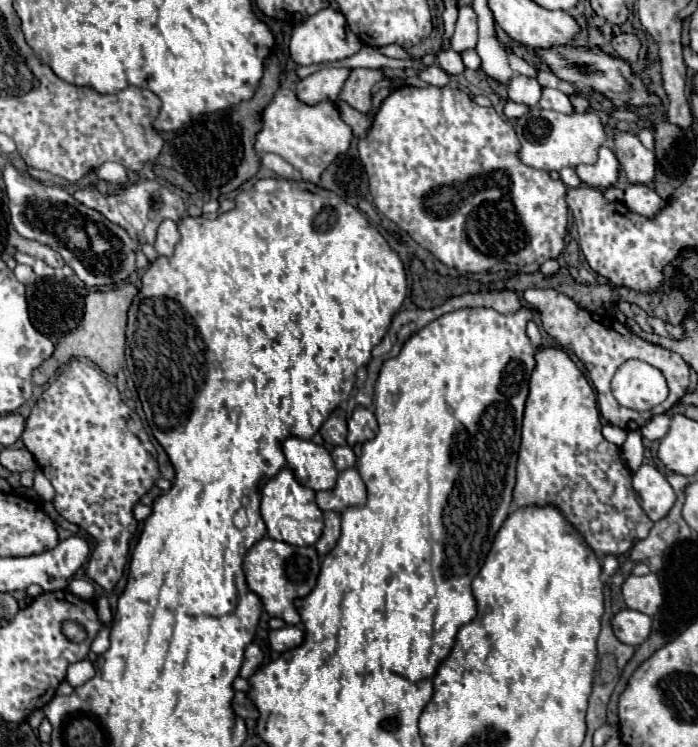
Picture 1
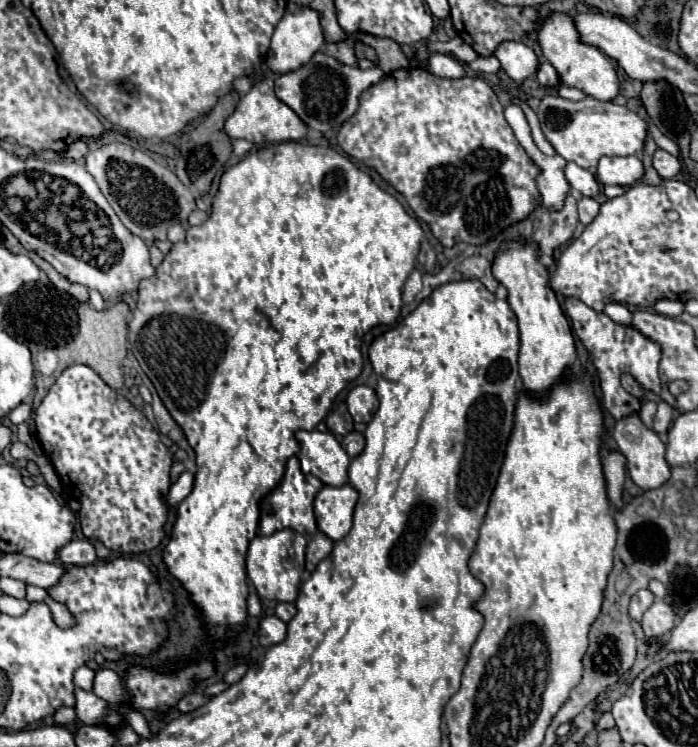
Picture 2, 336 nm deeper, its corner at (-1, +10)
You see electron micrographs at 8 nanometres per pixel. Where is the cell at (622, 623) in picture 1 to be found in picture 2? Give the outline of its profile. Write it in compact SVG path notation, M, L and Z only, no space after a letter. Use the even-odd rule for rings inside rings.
M657 600L643 616L641 620L641 626L643 626L643 632L647 638L653 638L653 636L661 636L661 634L667 634L675 628L677 624L677 614L675 610L663 602L663 600Z

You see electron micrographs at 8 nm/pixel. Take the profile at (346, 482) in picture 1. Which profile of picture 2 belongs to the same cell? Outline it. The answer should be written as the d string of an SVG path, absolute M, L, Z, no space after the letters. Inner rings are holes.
M323 486L321 492L315 496L317 528L325 536L331 536L333 542L343 540L343 536L347 536L347 532L351 530L355 504L357 490L353 486Z

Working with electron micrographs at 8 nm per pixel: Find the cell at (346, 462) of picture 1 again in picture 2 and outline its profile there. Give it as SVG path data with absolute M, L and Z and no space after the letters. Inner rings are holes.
M349 432L347 436L343 436L341 444L343 444L345 452L353 458L353 456L363 452L363 448L365 448L365 436L361 432Z

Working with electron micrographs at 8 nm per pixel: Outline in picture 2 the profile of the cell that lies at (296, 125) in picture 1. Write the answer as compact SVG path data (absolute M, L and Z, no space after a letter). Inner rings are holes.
M261 78L253 82L251 90L239 98L235 112L225 122L225 132L231 140L245 138L257 146L269 142L287 142L287 140L301 140L307 136L307 126L299 120L299 116L281 100L275 98L273 80Z

